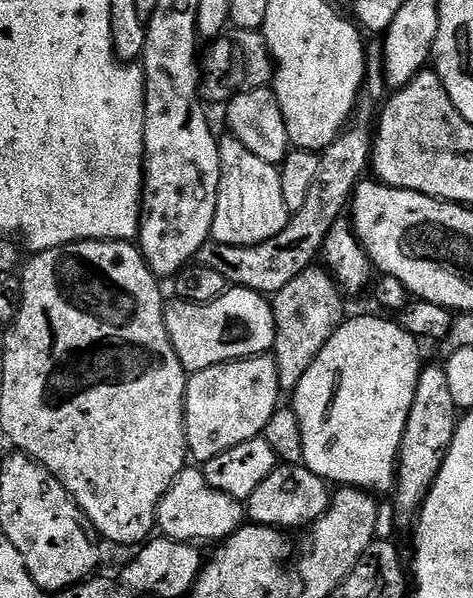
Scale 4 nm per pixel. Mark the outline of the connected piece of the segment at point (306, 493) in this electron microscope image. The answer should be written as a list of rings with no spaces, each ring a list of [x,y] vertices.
[[[283,464],[275,467],[273,474],[269,474],[269,478],[265,478],[257,490],[253,490],[253,494],[245,501],[245,516],[252,524],[264,524],[270,528],[306,529],[327,513],[332,495],[328,481],[313,474],[303,464]]]

